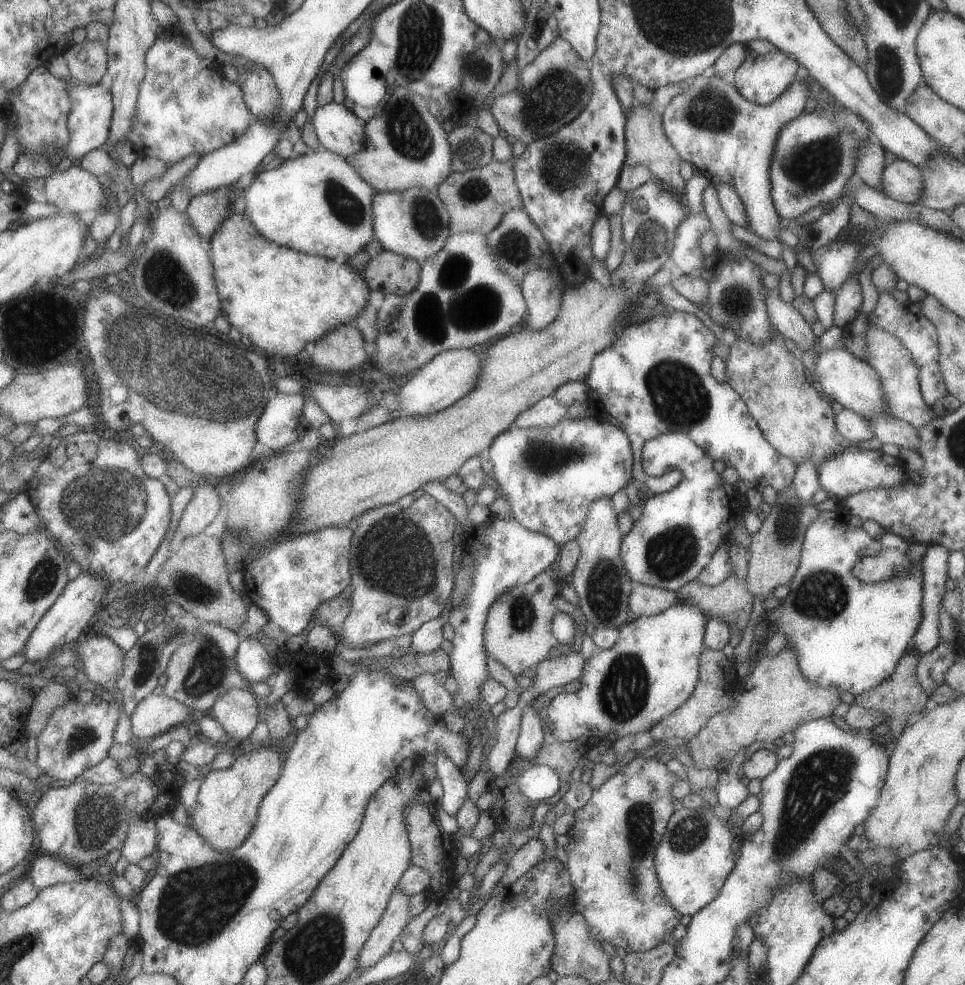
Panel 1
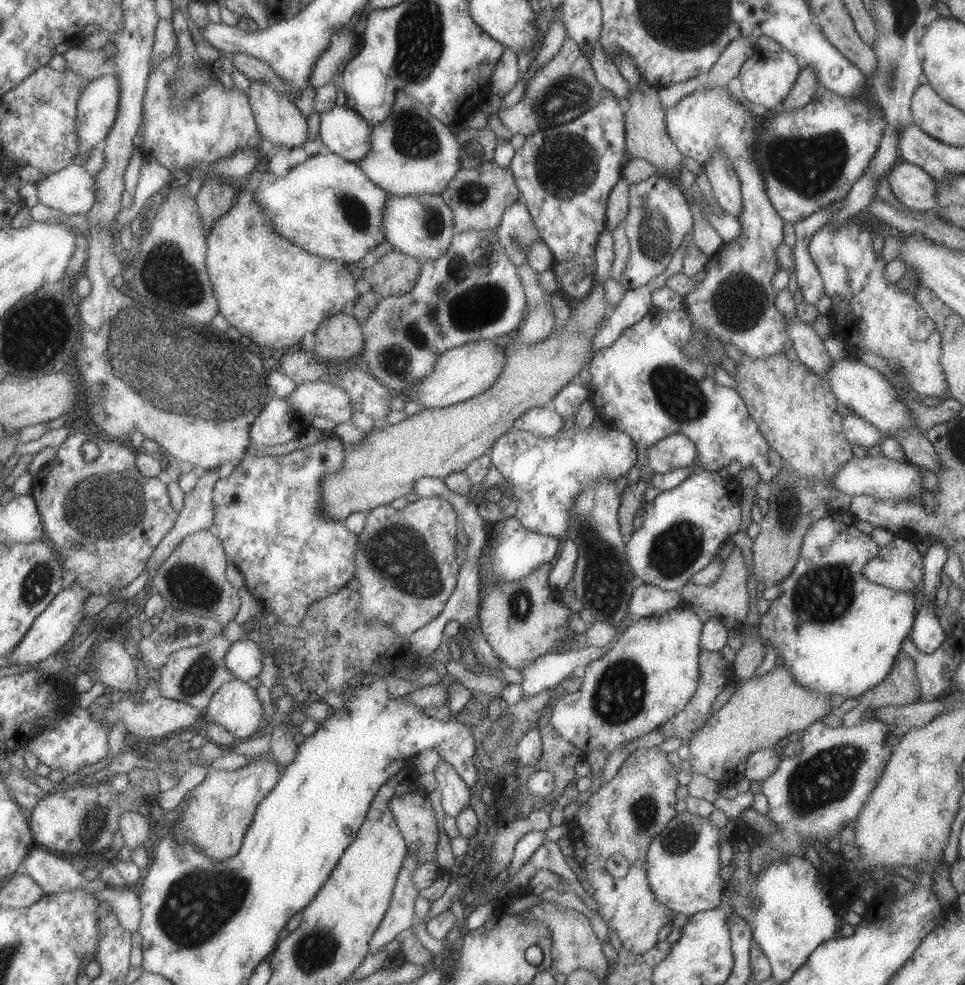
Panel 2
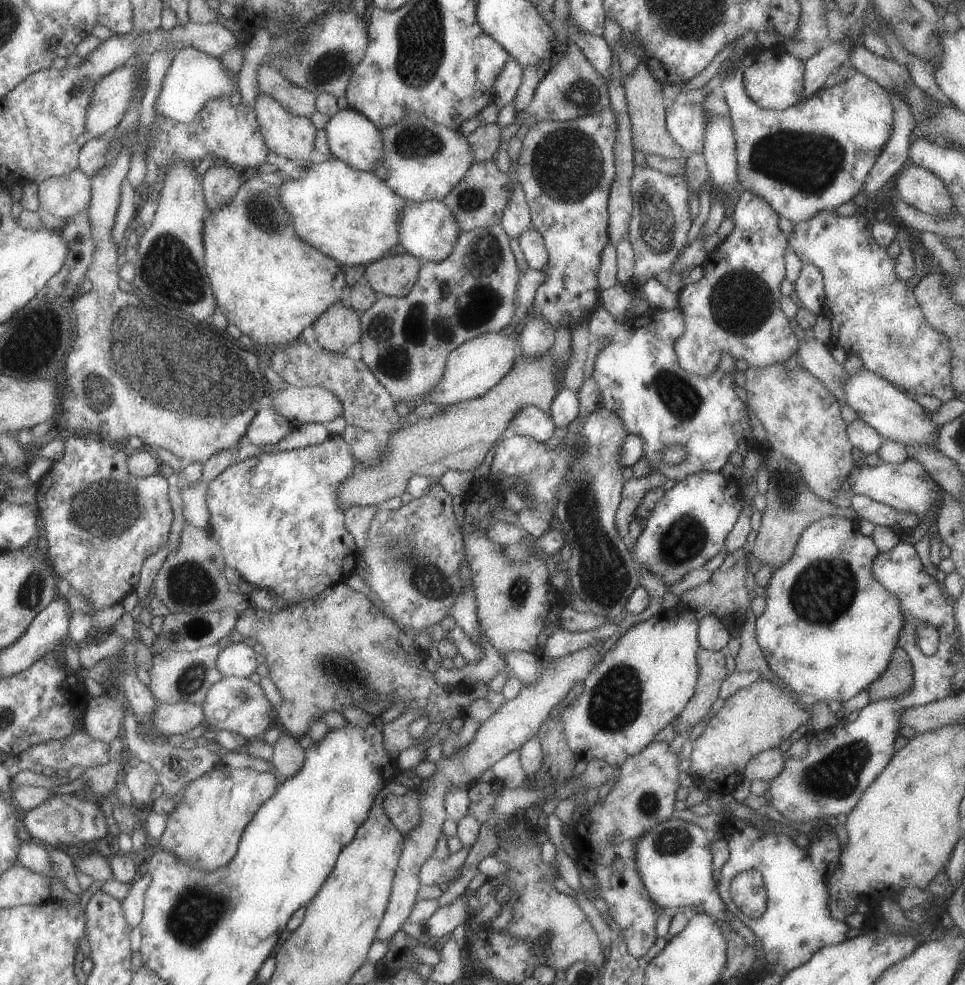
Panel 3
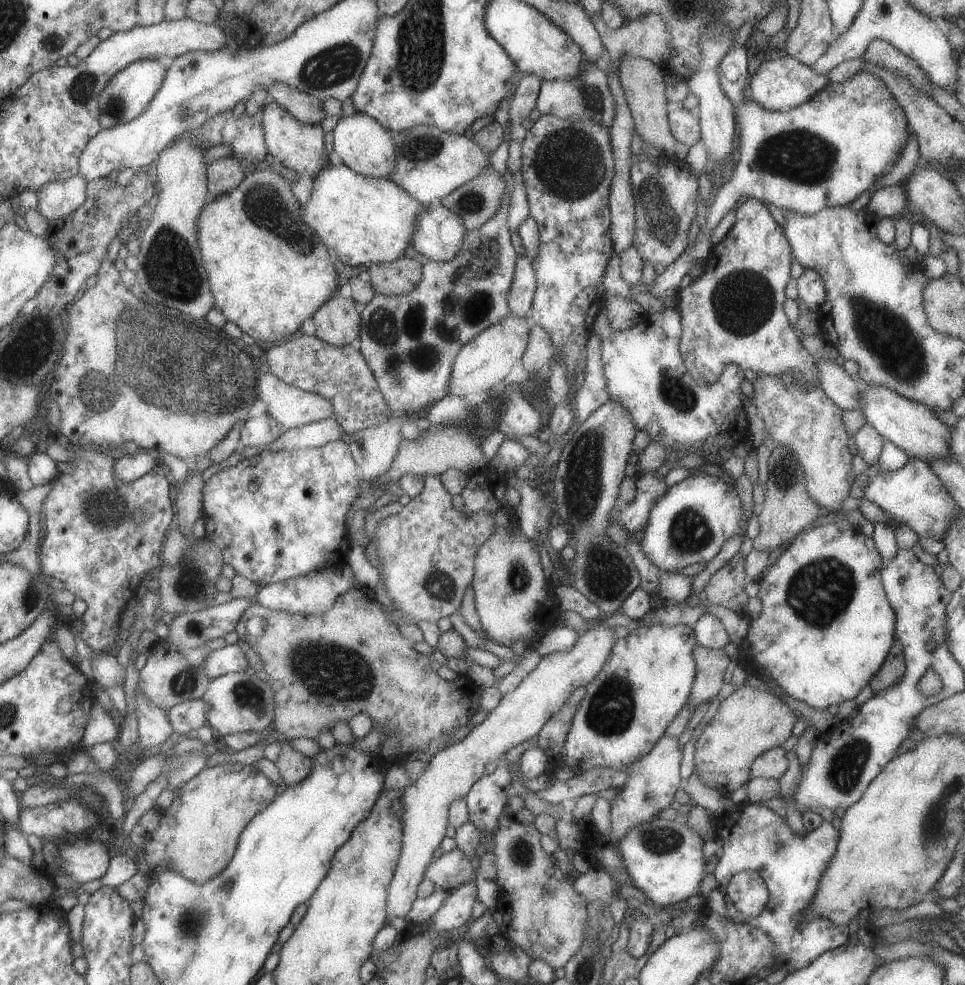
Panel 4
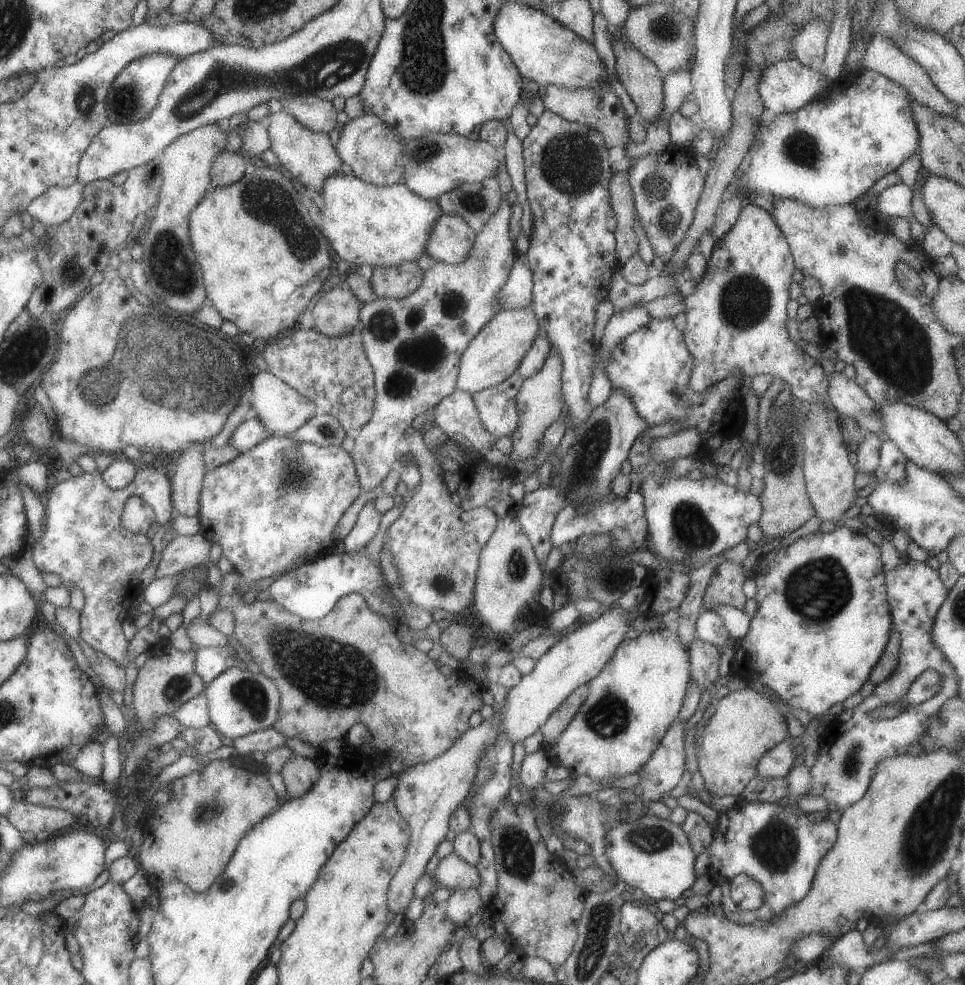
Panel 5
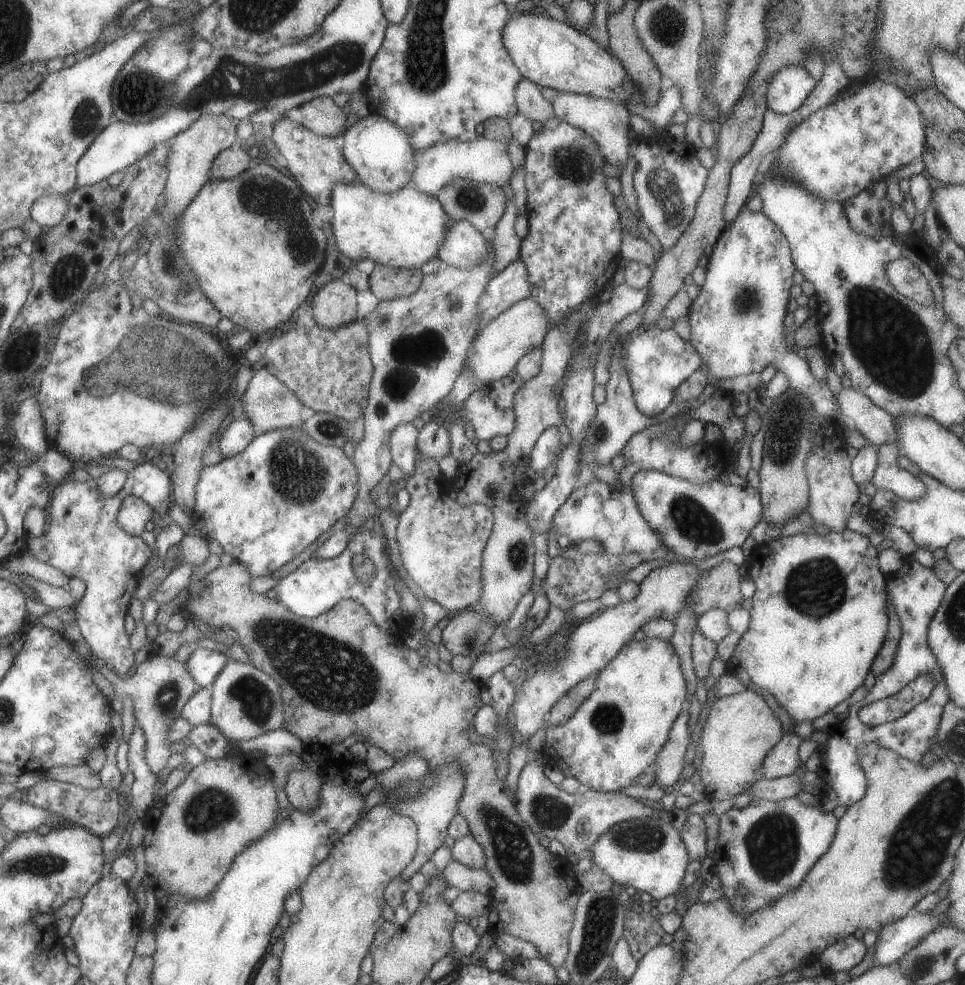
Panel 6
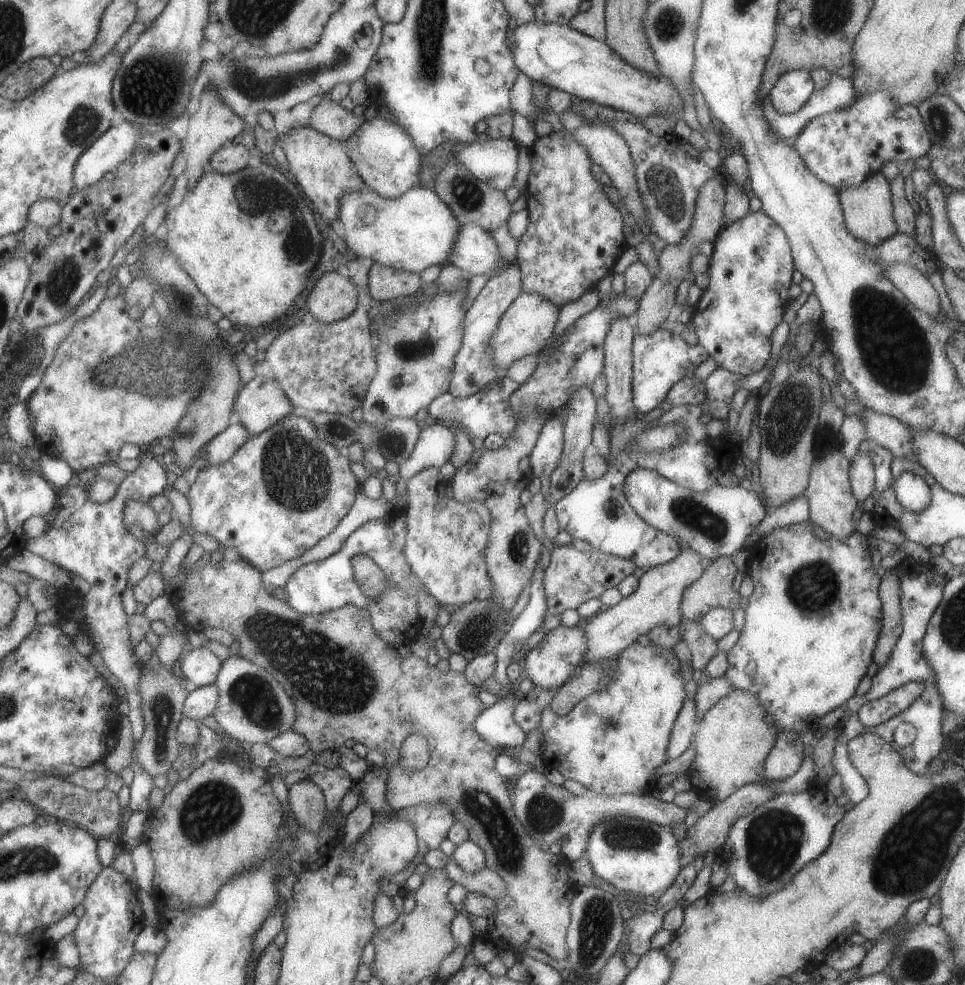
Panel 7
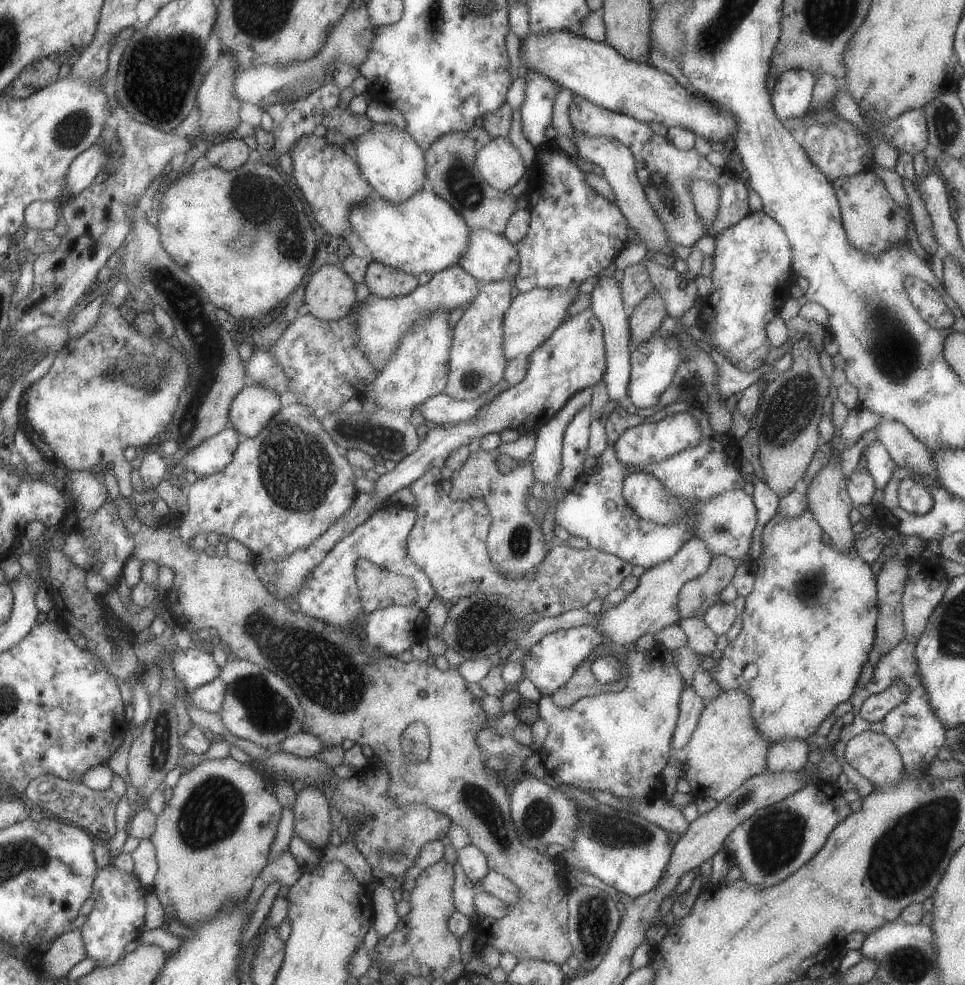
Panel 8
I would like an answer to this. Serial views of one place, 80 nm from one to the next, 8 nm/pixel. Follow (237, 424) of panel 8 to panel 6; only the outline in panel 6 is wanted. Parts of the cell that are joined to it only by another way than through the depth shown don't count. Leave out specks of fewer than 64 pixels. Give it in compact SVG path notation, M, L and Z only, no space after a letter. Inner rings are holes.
M263 366L255 367L253 376L251 376L251 380L247 383L247 388L243 392L240 403L242 412L245 412L246 419L262 433L302 424L299 410L301 410L303 405L278 378L269 374Z

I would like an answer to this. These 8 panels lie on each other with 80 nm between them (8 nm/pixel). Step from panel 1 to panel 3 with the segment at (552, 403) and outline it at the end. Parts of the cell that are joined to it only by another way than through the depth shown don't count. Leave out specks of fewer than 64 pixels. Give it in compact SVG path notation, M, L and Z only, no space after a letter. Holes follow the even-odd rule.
M527 406L507 424L507 431L512 435L524 435L537 440L537 442L544 442L549 439L554 430L553 418L550 414L543 414L539 408L535 406Z

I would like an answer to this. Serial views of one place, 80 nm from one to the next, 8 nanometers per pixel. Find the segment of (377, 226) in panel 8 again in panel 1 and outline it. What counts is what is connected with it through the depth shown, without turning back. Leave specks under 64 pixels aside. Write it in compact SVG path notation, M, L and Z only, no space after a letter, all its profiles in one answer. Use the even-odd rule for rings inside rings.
M319 148L296 159L293 157L286 159L277 169L259 173L248 188L239 193L238 207L248 218L253 230L264 239L305 254L325 256L343 264L347 262L349 256L365 250L365 244L374 238L372 197L376 192L342 156Z

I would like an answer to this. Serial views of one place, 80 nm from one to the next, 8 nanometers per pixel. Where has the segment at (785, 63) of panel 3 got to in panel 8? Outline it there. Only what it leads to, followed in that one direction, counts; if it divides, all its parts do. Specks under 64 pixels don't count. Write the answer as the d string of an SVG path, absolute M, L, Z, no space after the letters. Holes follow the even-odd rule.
M789 69L778 74L770 101L779 120L797 119L809 111L815 79L806 70Z

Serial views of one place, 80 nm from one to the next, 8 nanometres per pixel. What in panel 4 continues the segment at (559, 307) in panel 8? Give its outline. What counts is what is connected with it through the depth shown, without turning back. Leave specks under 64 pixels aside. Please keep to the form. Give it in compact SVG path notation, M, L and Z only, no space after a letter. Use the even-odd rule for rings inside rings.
M509 312L507 317L488 326L465 343L454 358L448 394L478 399L489 389L495 388L525 352L530 323L527 317L515 316Z

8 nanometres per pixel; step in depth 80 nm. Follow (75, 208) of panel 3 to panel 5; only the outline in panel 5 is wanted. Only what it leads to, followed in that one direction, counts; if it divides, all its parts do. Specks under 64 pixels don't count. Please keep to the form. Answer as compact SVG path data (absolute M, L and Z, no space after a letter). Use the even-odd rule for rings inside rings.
M75 181L68 187L49 187L37 199L30 202L26 212L32 219L45 226L58 225L67 220L82 197L84 186Z

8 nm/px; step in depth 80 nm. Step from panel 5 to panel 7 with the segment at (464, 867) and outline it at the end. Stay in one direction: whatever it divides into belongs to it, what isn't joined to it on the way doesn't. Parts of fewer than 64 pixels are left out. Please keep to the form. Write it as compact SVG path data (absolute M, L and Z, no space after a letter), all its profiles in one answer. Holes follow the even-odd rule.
M451 856L448 858L444 869L454 884L463 885L467 890L488 896L494 901L506 895L504 880L496 872L485 867L476 873L466 873L452 860Z

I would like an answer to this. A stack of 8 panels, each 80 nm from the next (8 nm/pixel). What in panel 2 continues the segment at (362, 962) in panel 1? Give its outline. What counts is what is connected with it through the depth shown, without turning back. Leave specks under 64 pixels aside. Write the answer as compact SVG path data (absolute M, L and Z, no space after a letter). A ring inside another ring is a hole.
M408 851L407 856L403 858L401 870L399 870L397 874L387 911L369 940L367 954L375 954L381 950L383 946L396 939L403 930L410 929L410 927L415 924L413 902L415 902L415 896L417 896L418 892L415 890L415 886L413 886L411 874L413 874L413 870L415 870L418 865L417 856L415 856L413 852Z

